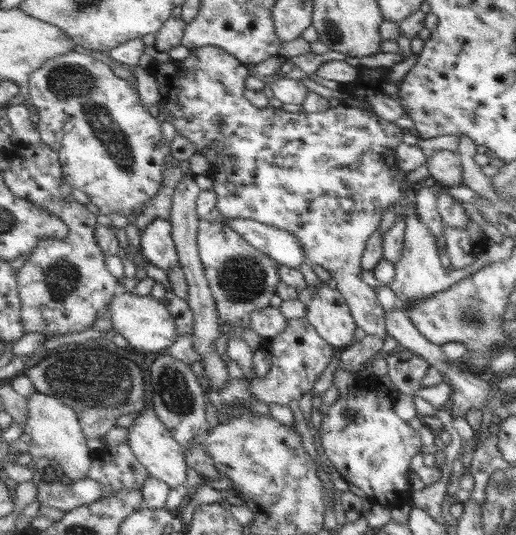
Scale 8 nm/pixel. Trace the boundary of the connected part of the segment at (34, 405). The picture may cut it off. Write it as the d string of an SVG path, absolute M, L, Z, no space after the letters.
M38 391L29 399L29 423L26 437L30 445L29 453L35 461L47 457L59 465L61 473L72 480L89 478L95 458L95 452L89 447L88 437L84 433L80 416L73 407L63 403L61 399L55 399L51 395L45 395Z

